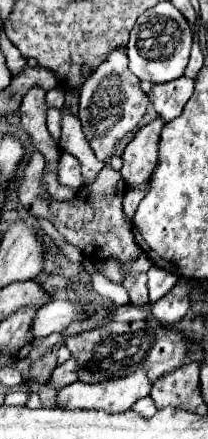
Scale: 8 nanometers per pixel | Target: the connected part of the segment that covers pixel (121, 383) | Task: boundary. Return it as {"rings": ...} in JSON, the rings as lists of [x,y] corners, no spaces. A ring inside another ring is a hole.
{"rings":[[[139,369],[129,377],[95,385],[75,381],[57,393],[57,403],[65,409],[103,409],[107,413],[121,413],[131,409],[137,399],[147,397],[149,391],[151,381],[145,369]]]}

